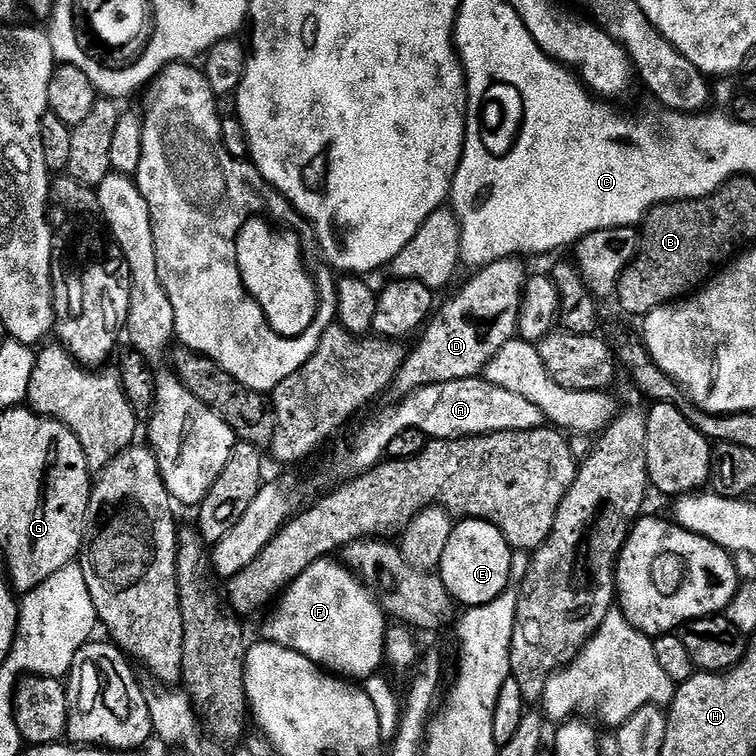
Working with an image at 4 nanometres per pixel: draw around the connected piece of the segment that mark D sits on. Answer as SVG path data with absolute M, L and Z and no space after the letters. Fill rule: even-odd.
M509 258L483 265L477 271L480 273L449 304L444 304L441 308L439 305L438 311L423 329L416 349L413 352L411 349L405 355L404 365L401 366L394 381L395 391L400 391L400 394L411 394L431 384L471 380L483 373L484 367L491 362L494 354L498 354L498 350L502 350L502 346L506 346L506 342L510 342L517 335L520 326L520 307L524 301L526 287L526 275L524 276L524 268L520 262L519 259Z

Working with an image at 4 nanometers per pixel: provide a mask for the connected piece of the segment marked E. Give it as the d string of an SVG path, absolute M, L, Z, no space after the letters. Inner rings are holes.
M464 518L453 527L450 542L446 542L446 550L442 550L438 575L457 605L469 604L472 610L478 610L509 588L513 553L506 538L493 524Z

